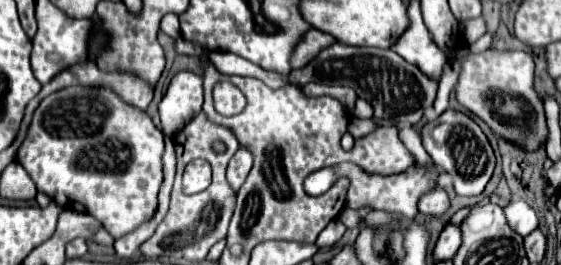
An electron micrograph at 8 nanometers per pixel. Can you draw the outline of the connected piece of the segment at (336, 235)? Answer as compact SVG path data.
M336 218L334 222L330 222L330 226L326 226L324 230L322 230L322 234L318 236L318 240L316 240L316 244L320 246L320 248L326 248L326 246L334 246L340 238L342 238L342 234L344 234L344 230L346 230L346 226Z

